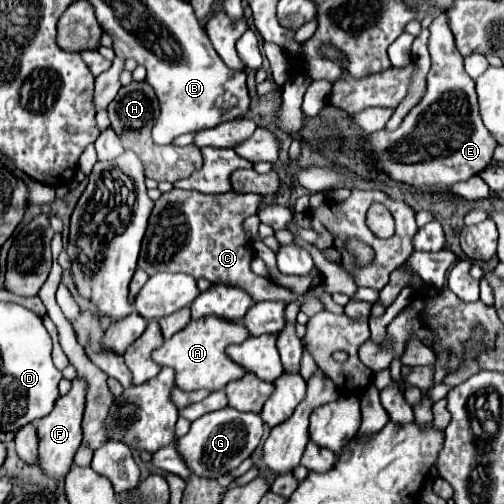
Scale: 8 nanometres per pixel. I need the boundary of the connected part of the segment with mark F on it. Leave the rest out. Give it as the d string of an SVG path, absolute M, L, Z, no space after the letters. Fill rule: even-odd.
M75 377L71 381L71 389L67 395L59 397L53 411L45 417L41 417L37 425L37 435L39 435L39 467L45 471L49 477L63 477L69 471L69 465L73 463L73 455L81 445L81 419L83 419L83 407L85 407L85 379Z

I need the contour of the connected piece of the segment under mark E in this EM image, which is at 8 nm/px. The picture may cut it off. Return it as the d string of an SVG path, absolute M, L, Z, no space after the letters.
M445 13L433 19L429 33L431 71L427 75L427 91L423 99L407 113L399 129L391 133L381 129L373 135L363 137L359 145L365 145L365 149L373 153L377 165L393 181L447 189L481 173L491 163L497 143L481 121L475 81L463 69L463 57L457 55Z

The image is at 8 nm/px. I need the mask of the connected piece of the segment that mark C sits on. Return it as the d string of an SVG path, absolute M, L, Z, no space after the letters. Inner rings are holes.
M171 189L163 193L155 201L155 209L149 219L149 227L145 239L141 243L139 267L147 275L155 275L159 271L169 273L187 273L195 279L205 277L211 283L225 283L231 287L241 287L251 295L253 301L283 301L293 303L299 301L303 313L313 317L323 309L321 301L315 297L293 295L283 287L277 287L271 279L257 277L249 269L249 261L253 259L253 249L243 229L243 221L257 213L263 195L257 193L229 193L221 195L203 195L197 191Z

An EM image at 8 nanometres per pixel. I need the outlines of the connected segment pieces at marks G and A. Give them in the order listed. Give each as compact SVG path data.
M225 407L213 413L207 413L191 423L187 435L179 437L177 451L181 451L181 459L189 463L189 471L199 477L219 477L233 469L237 469L259 445L263 435L263 419L257 413L241 413L237 409Z
M205 317L201 321L191 321L177 335L167 339L159 349L153 351L153 361L161 367L171 367L175 371L175 385L181 391L207 389L217 391L223 389L229 381L241 379L245 369L227 359L225 347L231 343L243 343L249 337L249 331L243 323L225 323L225 319Z

